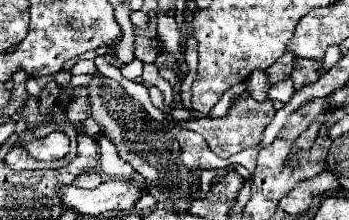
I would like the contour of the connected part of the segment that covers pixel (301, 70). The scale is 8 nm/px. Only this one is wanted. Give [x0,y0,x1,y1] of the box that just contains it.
[290,59,320,89]

